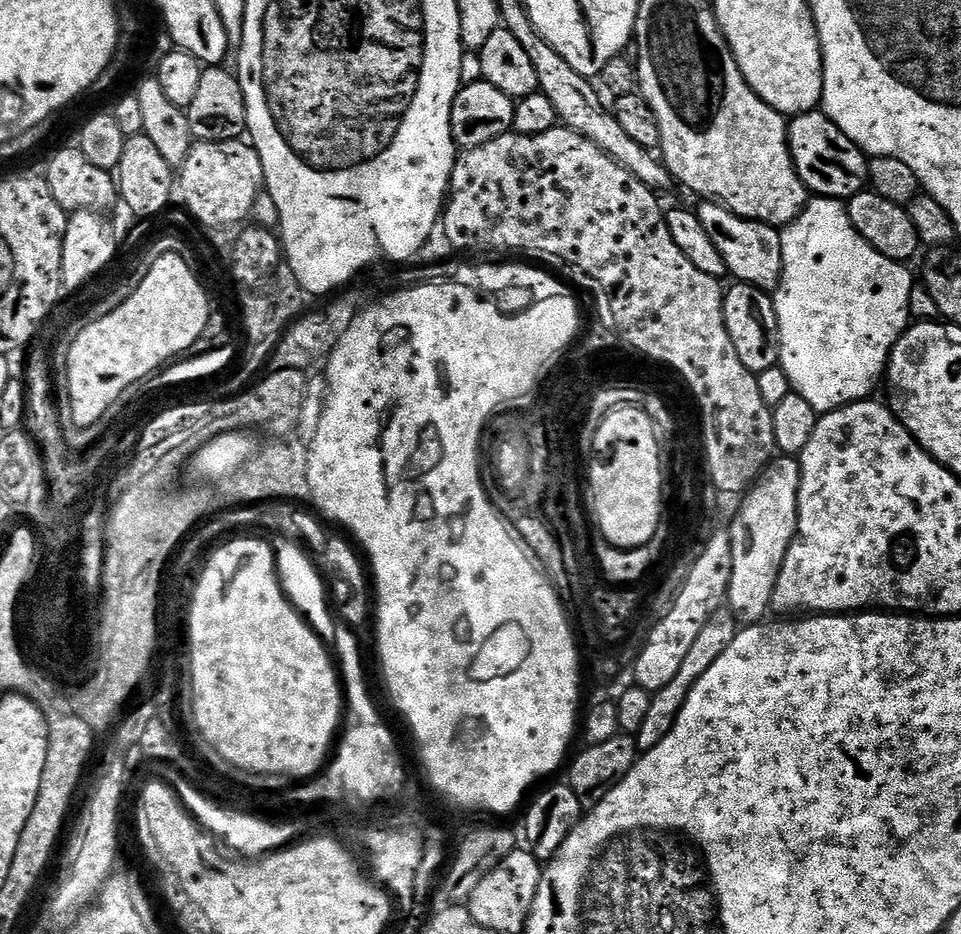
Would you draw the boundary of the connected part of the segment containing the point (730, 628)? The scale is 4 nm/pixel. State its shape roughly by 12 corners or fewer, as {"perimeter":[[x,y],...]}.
{"perimeter":[[716,612],[702,626],[670,686],[655,692],[642,730],[646,753],[670,734],[698,678],[734,642],[736,619]]}

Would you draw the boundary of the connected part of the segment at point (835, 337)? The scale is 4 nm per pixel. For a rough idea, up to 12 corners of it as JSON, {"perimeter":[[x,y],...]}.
{"perimeter":[[847,207],[780,232],[778,366],[817,414],[875,393],[911,270]]}

